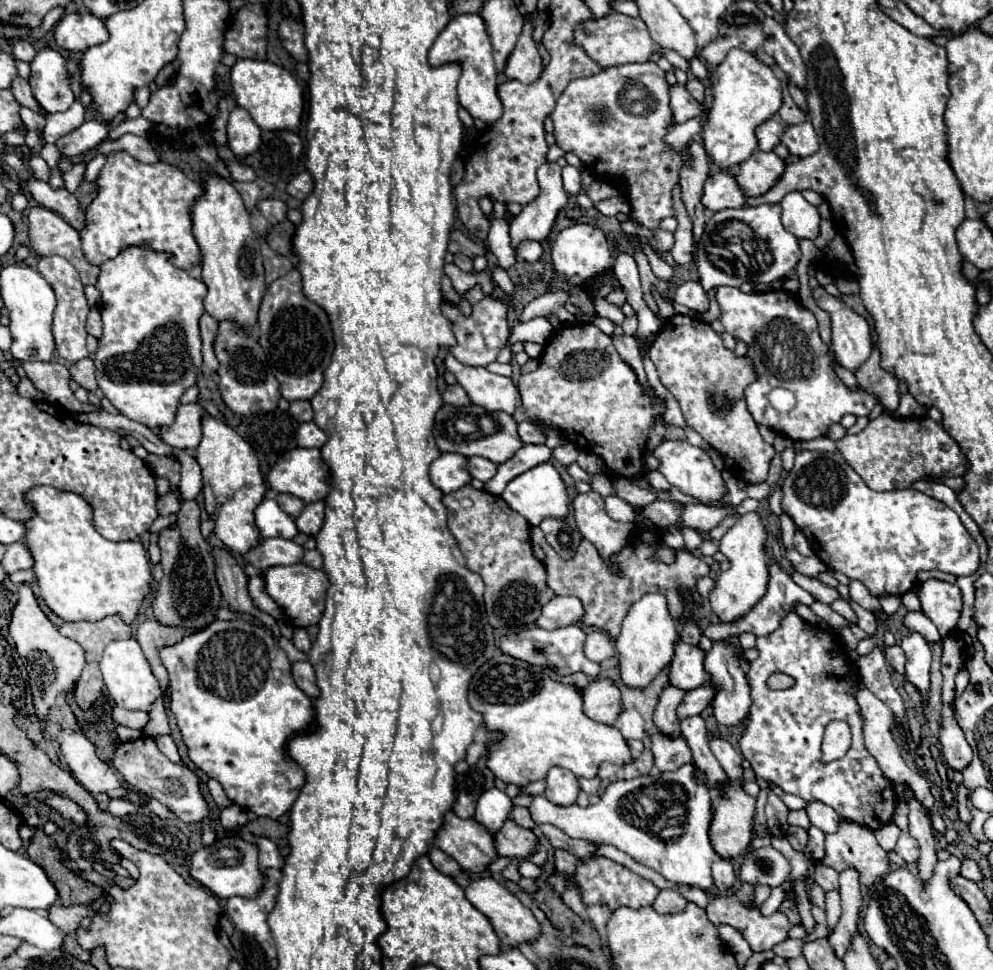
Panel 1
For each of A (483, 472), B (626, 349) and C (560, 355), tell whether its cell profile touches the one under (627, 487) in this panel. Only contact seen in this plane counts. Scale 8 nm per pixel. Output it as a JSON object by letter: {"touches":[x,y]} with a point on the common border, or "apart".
{"A":"apart","B":"apart","C":{"touches":[621,476]}}

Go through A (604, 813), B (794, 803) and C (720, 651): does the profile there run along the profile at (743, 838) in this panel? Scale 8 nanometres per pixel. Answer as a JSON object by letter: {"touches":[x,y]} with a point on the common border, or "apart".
{"A":{"touches":[710,825]},"B":"apart","C":"apart"}

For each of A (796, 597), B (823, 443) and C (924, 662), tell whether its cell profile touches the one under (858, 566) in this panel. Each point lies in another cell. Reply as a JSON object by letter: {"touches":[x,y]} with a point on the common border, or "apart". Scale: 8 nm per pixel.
{"A":"apart","B":{"touches":[815,450]},"C":"apart"}

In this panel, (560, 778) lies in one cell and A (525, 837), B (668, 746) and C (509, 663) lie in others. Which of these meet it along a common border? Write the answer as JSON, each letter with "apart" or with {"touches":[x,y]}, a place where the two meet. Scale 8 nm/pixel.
{"A":"apart","B":"apart","C":{"touches":[564,768]}}

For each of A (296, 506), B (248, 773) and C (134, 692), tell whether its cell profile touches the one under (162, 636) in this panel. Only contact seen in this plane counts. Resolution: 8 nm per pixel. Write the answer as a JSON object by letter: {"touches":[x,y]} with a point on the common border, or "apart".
{"A":"apart","B":{"touches":[163,662]},"C":{"touches":[148,662]}}

